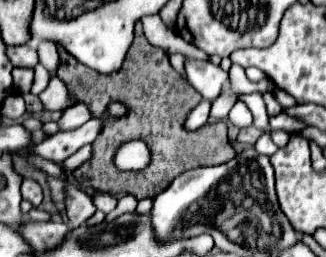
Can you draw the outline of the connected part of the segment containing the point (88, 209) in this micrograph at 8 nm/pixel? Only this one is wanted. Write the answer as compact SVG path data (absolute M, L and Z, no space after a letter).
M68 185L66 187L66 211L68 211L68 219L72 227L80 227L88 217L92 217L96 213L96 207L92 203L90 197L86 197L86 193L82 193L76 185Z

